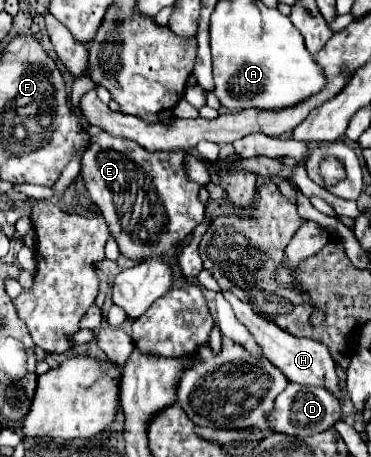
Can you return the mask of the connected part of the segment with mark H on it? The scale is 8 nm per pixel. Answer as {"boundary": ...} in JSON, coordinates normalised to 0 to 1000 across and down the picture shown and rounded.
{"boundary":[[[601,639],[606,656],[623,665],[639,700],[650,709],[666,713],[666,722],[687,735],[687,748],[704,753],[709,761],[709,775],[714,783],[741,796],[784,836],[801,836],[801,840],[822,840],[822,845],[865,845],[865,849],[881,849],[908,875],[925,875],[925,862],[919,862],[919,840],[914,840],[914,823],[908,823],[908,805],[903,805],[903,792],[887,775],[887,761],[865,748],[849,748],[849,744],[833,744],[833,740],[801,740],[768,722],[757,722],[752,713],[741,713],[730,700],[714,700],[709,691],[687,687],[677,665],[660,665],[650,661],[639,648],[628,648],[623,639]]]}

